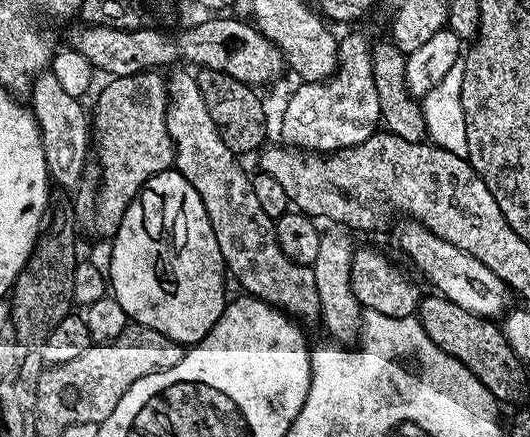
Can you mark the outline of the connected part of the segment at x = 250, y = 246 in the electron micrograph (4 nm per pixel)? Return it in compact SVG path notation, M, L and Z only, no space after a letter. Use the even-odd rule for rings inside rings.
M190 72L176 73L167 78L168 82L168 114L166 115L166 127L170 131L172 146L176 152L174 168L181 173L198 191L198 199L202 199L202 207L206 207L206 215L214 227L214 239L218 239L218 251L222 251L225 270L241 285L243 292L249 297L256 297L265 301L267 305L273 305L282 310L289 317L295 319L301 326L309 327L321 320L320 300L318 299L318 287L314 279L314 271L310 265L295 265L290 259L286 259L278 239L276 238L276 226L274 219L262 211L258 198L254 195L252 177L244 174L240 166L241 158L222 143L222 135L210 119L210 111L206 111L206 99L202 99L202 91L198 87L195 76Z

